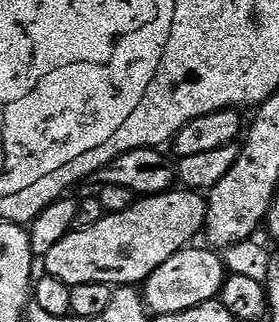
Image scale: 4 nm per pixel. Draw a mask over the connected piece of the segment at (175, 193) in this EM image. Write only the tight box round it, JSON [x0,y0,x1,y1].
[42,187,207,287]

